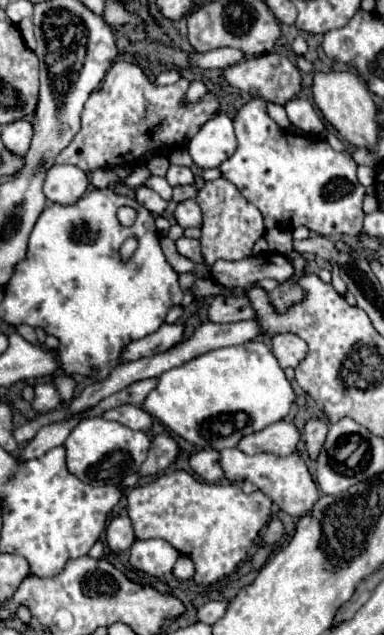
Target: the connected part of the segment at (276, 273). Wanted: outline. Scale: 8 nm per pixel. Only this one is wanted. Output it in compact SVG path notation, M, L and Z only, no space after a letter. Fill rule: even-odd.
M279 253L253 255L241 261L219 259L211 267L211 279L227 289L243 289L263 279L287 281L293 275L293 267L287 257Z

